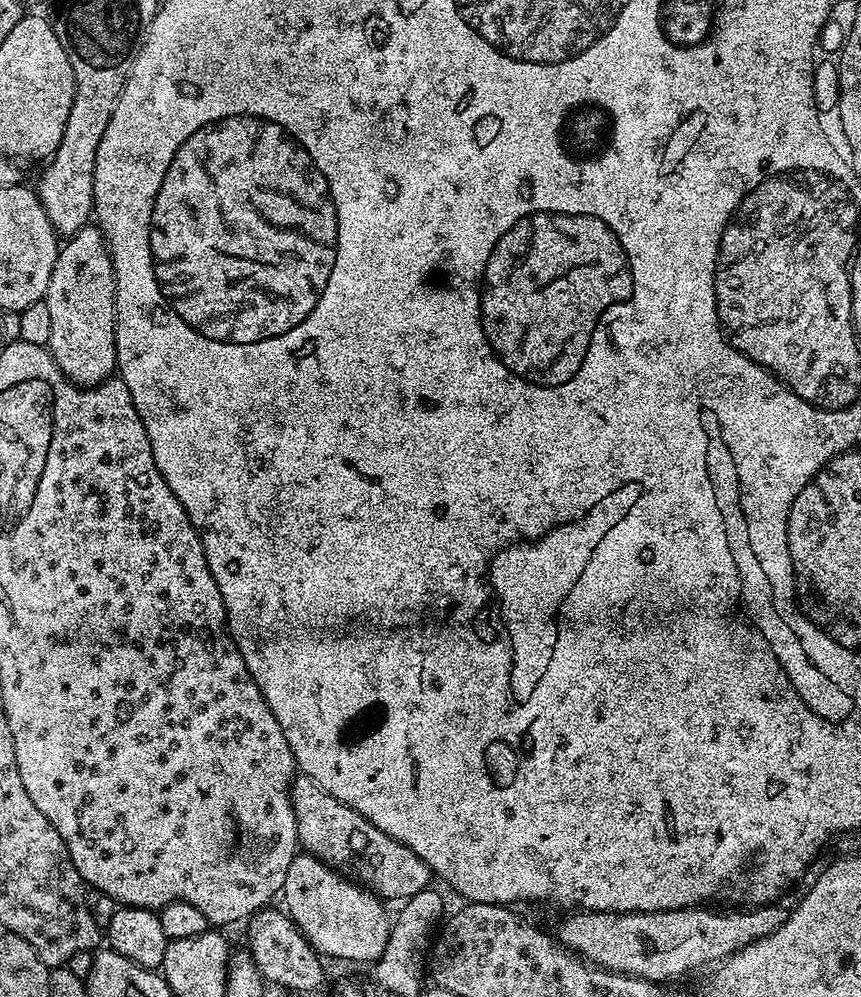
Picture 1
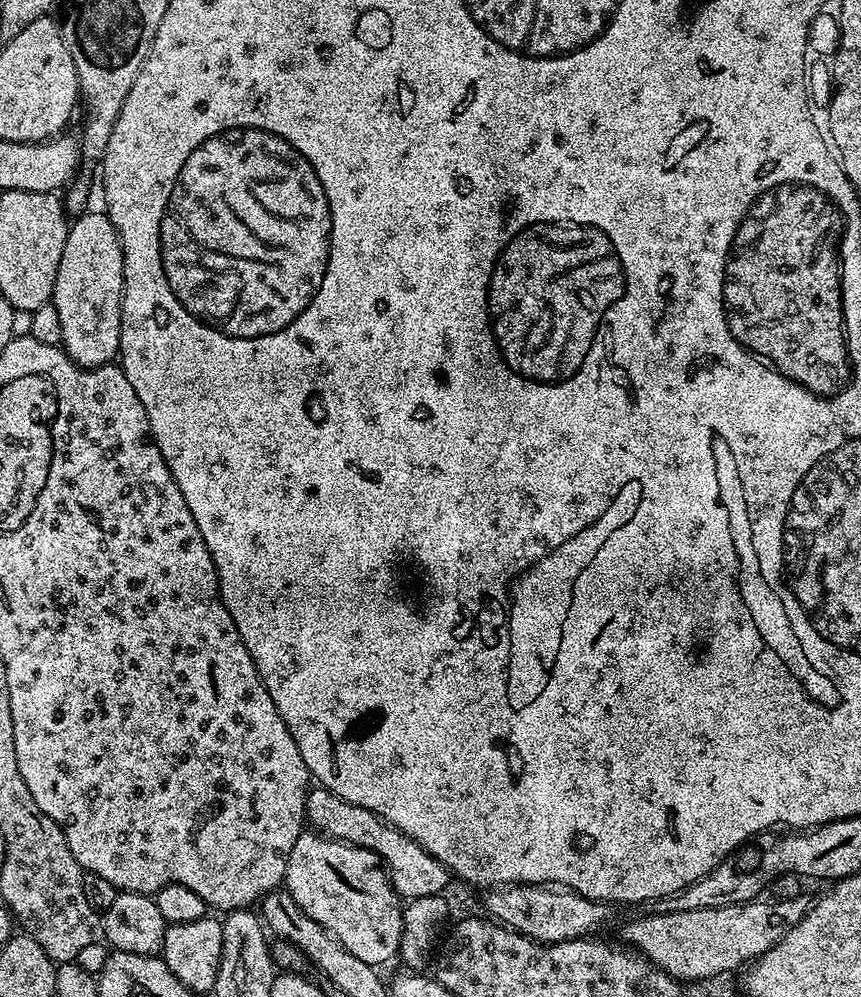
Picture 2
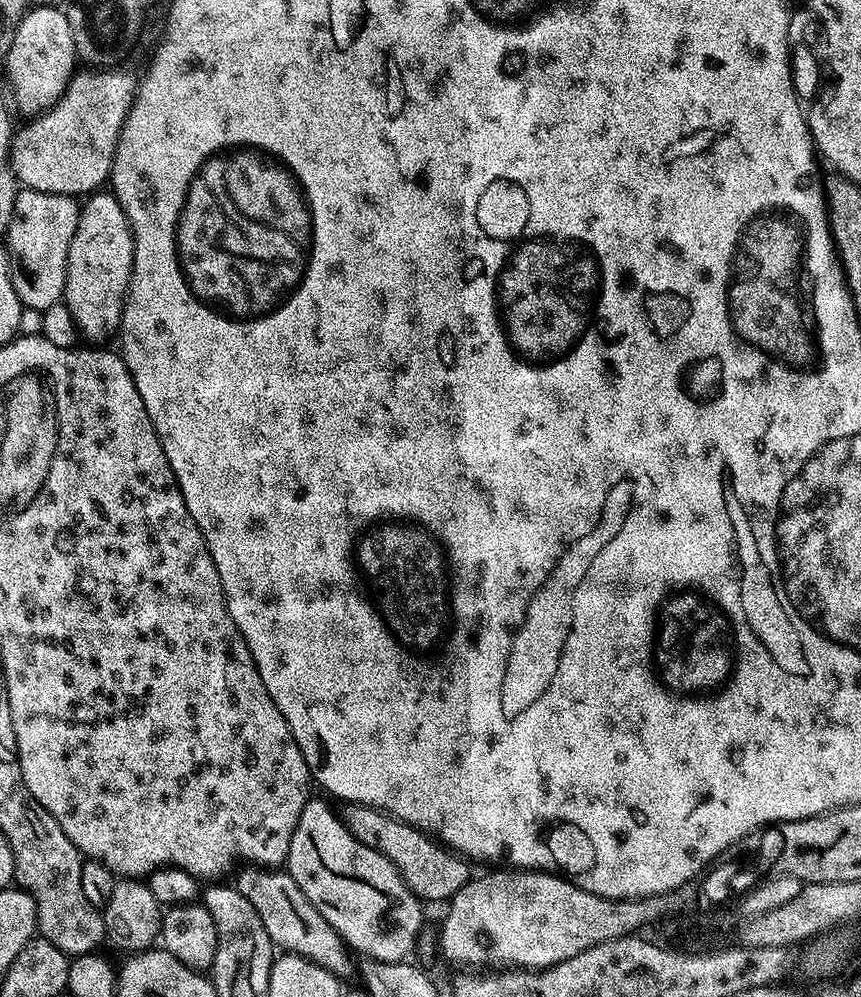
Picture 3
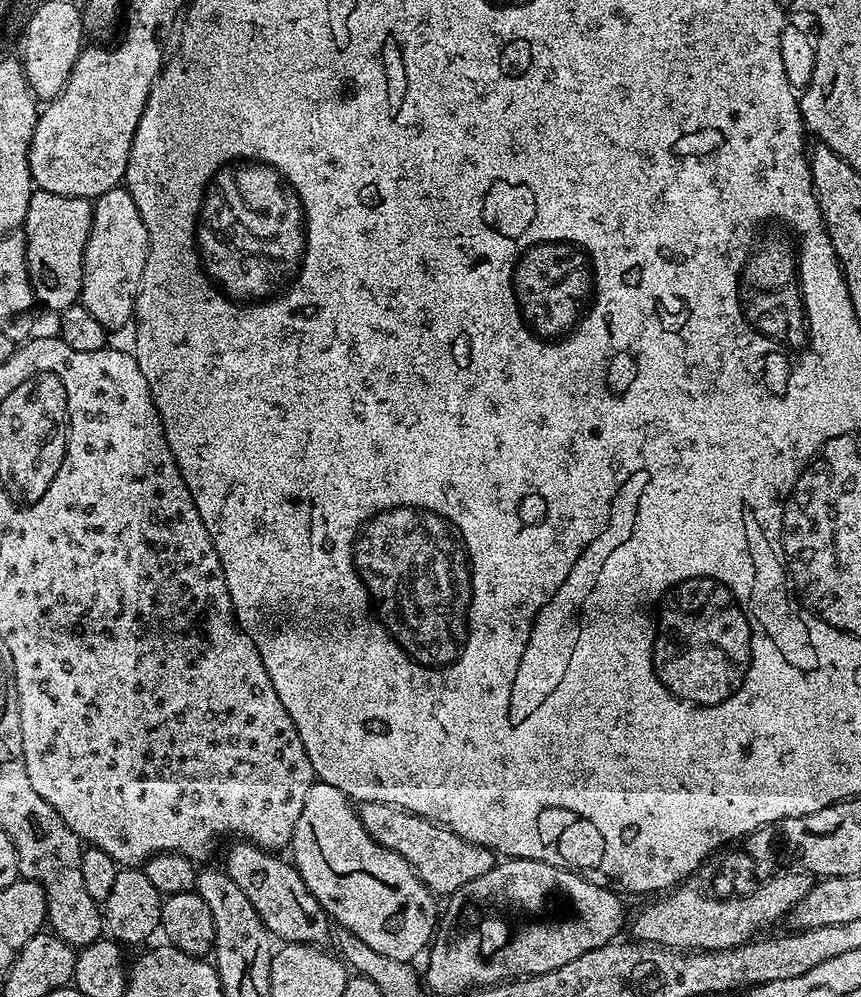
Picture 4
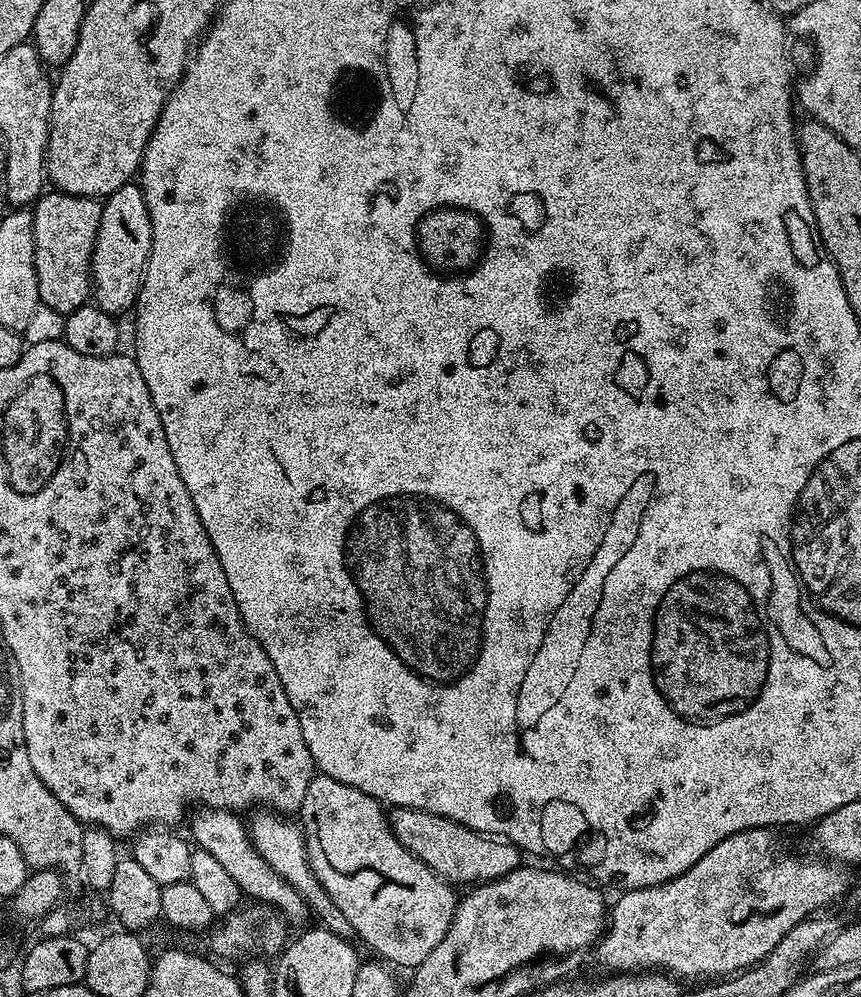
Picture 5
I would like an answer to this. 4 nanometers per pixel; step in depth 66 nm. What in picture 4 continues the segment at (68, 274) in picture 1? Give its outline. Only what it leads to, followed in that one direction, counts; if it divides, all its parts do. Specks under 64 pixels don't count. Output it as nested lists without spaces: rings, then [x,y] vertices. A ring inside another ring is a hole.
[[[121,186],[111,188],[106,194],[97,196],[92,205],[92,225],[86,238],[84,257],[82,258],[82,276],[80,282],[80,299],[78,303],[109,333],[115,334],[119,328],[133,323],[136,311],[136,296],[140,292],[142,270],[148,257],[148,231],[130,198],[128,189]]]

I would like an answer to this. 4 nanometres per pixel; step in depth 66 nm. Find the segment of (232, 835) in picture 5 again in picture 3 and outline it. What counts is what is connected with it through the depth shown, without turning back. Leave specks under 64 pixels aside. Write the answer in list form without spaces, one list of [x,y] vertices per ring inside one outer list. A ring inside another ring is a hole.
[[[248,870],[245,872],[248,873],[245,874],[240,889],[254,904],[255,910],[258,910],[258,915],[262,918],[262,923],[266,926],[266,931],[277,949],[306,958],[322,966],[337,978],[345,978],[344,976],[351,974],[353,953],[338,934],[338,930],[334,930],[334,926],[330,926],[330,922],[326,922],[326,918],[322,918],[318,910],[314,910],[310,898],[306,898],[306,894],[298,890],[298,882],[294,882],[294,878],[289,876],[287,871]]]

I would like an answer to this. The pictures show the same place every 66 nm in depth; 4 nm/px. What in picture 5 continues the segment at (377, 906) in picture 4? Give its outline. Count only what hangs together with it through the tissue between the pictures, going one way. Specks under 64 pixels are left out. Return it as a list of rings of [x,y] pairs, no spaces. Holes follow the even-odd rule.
[[[323,774],[312,777],[306,790],[303,816],[302,827],[310,866],[318,882],[322,882],[326,894],[334,898],[338,910],[346,914],[346,922],[350,922],[355,935],[361,936],[380,955],[377,957],[381,961],[397,969],[414,970],[426,958],[426,954],[430,954],[430,950],[442,942],[446,930],[450,930],[458,903],[457,889],[441,876],[436,876],[426,862],[414,858],[414,854],[410,854],[410,850],[398,842],[385,805],[373,796],[362,794],[362,790],[354,786],[346,786],[346,782],[338,782],[338,778]]]

